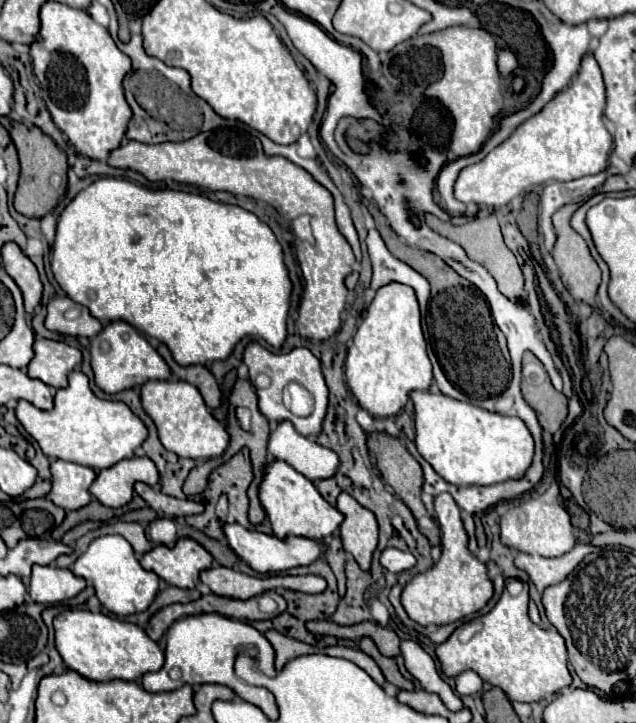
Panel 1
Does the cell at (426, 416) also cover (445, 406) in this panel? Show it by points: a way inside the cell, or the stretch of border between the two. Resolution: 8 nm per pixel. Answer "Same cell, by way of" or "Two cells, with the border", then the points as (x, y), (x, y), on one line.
Same cell, by way of (436, 416)

